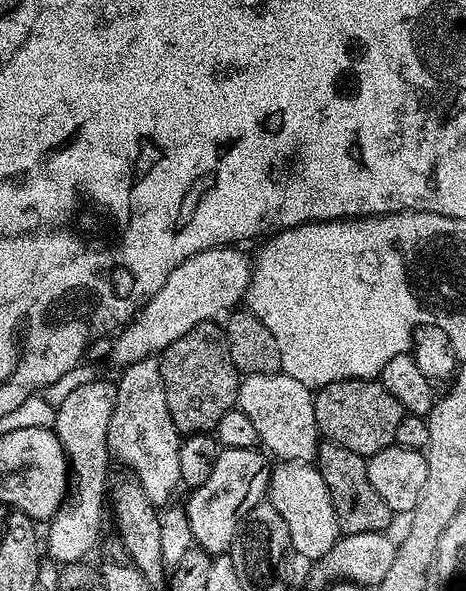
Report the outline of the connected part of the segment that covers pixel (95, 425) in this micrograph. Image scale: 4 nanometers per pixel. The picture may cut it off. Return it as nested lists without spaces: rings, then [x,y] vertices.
[[[93,380],[74,390],[61,403],[56,410],[56,421],[53,430],[60,439],[64,447],[65,456],[69,459],[69,469],[71,472],[71,494],[65,502],[57,508],[53,518],[48,520],[49,536],[44,536],[43,547],[48,558],[58,565],[66,563],[79,563],[90,558],[93,546],[97,543],[97,538],[101,535],[101,518],[107,515],[107,479],[105,474],[109,471],[111,456],[107,443],[107,429],[110,428],[111,413],[114,412],[114,401],[117,396],[117,388],[114,382]]]

